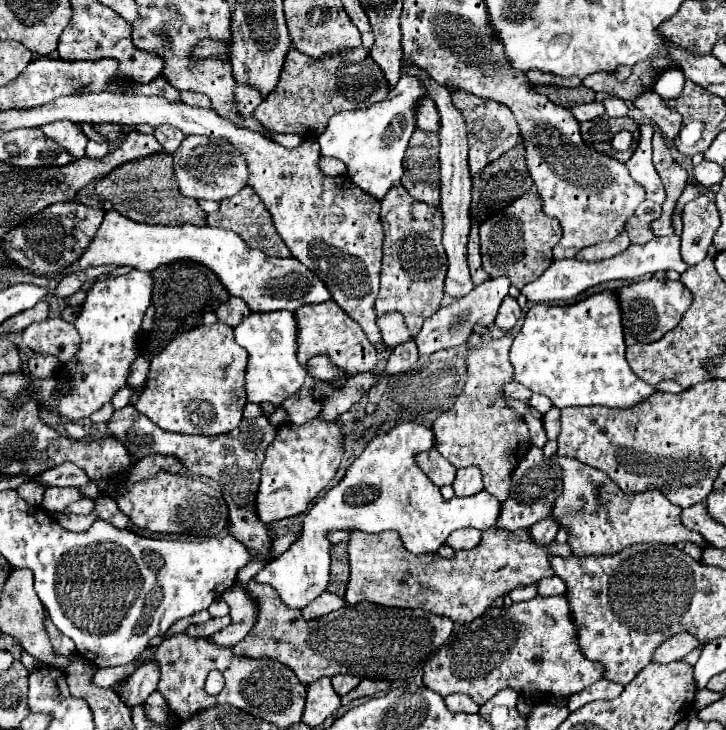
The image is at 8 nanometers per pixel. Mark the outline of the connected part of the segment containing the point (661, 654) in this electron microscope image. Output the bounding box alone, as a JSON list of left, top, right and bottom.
[652,632,700,664]

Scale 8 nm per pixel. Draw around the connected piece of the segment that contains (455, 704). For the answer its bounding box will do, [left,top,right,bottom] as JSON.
[444,694,480,714]

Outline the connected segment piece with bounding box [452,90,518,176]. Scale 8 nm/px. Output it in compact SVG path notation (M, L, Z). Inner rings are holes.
M462 90L452 92L452 104L462 112L462 116L466 120L468 142L470 142L468 162L470 162L472 176L478 174L486 164L498 160L504 152L508 152L510 148L514 148L518 144L518 126L516 126L514 114L510 112L508 106L494 102L494 100L478 98L478 96L474 96L470 92L462 92Z

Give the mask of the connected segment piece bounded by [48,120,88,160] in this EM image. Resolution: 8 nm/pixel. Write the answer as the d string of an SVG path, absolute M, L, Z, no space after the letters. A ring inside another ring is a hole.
M60 120L60 122L48 124L48 130L52 132L50 138L56 140L56 142L60 142L60 146L64 146L64 150L74 160L80 160L84 156L84 148L86 148L88 138L82 134L82 130L76 124L66 122L66 120Z

